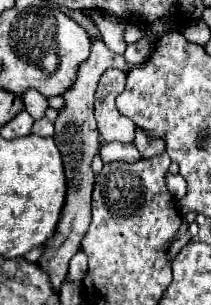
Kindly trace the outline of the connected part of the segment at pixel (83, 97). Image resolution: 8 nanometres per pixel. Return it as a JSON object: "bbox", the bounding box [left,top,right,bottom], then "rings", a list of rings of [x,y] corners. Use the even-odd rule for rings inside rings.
{"bbox":[38,37,126,289],"rings":[[[92,37],[90,57],[78,65],[76,81],[62,95],[64,107],[58,109],[58,117],[54,121],[54,127],[56,127],[54,141],[56,141],[56,145],[62,153],[62,161],[64,161],[64,171],[68,177],[68,197],[66,197],[64,213],[60,217],[60,225],[58,225],[52,241],[48,241],[46,253],[40,257],[38,263],[42,269],[48,271],[48,275],[52,277],[52,285],[56,285],[56,289],[60,287],[62,279],[68,275],[68,261],[78,251],[80,241],[90,225],[90,201],[92,201],[92,189],[94,189],[94,173],[92,173],[90,165],[92,165],[92,159],[100,147],[98,129],[96,129],[96,121],[94,121],[94,93],[96,93],[96,85],[98,85],[100,75],[110,67],[118,67],[118,69],[126,71],[124,57],[112,53],[102,43],[102,39]]]}

